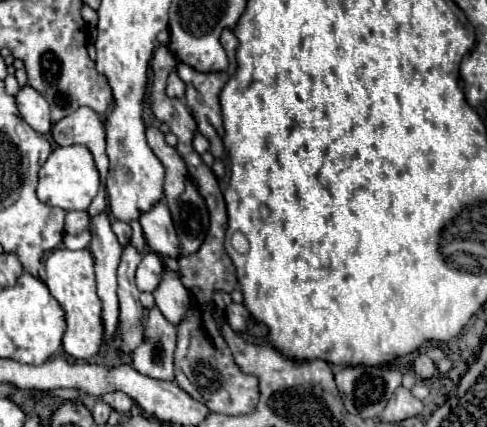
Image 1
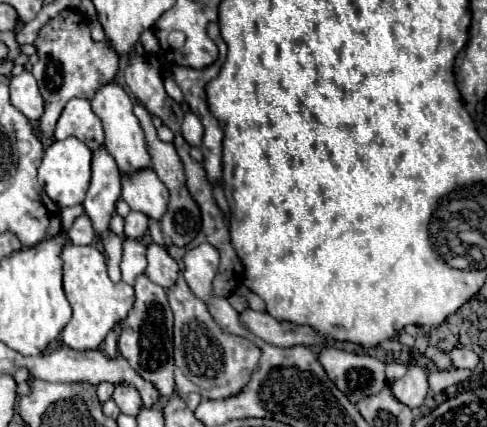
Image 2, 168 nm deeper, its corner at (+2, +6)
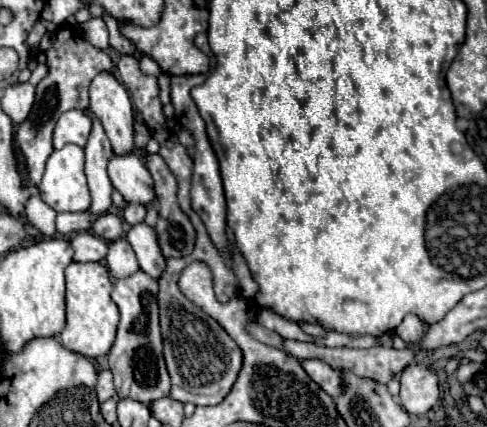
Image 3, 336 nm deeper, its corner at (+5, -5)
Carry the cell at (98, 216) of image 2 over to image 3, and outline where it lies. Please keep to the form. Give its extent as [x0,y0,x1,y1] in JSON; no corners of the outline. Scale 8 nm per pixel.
[85,109,113,215]

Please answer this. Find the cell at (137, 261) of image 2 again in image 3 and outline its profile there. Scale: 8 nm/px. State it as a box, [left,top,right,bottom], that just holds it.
[107,237,139,279]

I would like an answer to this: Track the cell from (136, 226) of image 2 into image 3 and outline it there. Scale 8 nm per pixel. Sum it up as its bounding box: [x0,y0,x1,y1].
[123,203,145,225]

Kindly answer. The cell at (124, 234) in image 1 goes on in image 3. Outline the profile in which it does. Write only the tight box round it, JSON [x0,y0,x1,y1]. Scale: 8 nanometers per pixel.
[93,213,123,243]

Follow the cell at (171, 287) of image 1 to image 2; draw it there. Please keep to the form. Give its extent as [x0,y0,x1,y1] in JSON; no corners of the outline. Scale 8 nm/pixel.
[146,242,178,290]

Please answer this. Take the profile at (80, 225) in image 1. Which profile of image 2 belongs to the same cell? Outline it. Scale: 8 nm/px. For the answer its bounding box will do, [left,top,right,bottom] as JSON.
[68,214,96,246]

